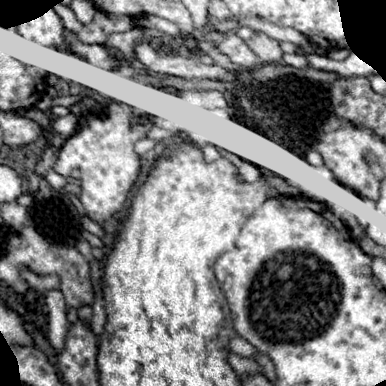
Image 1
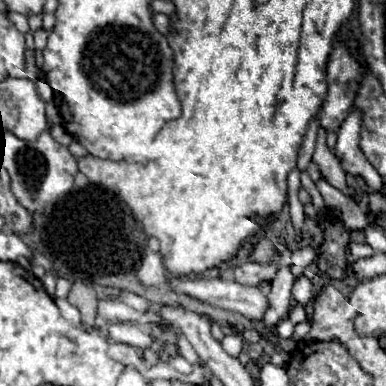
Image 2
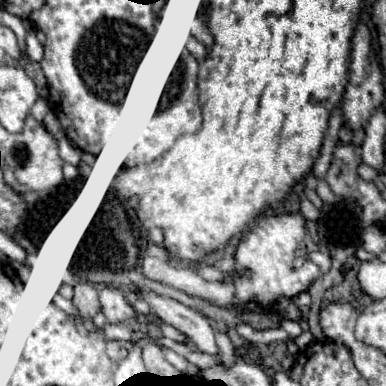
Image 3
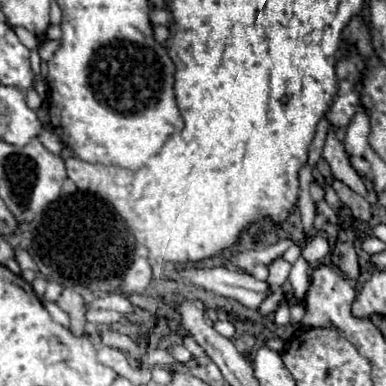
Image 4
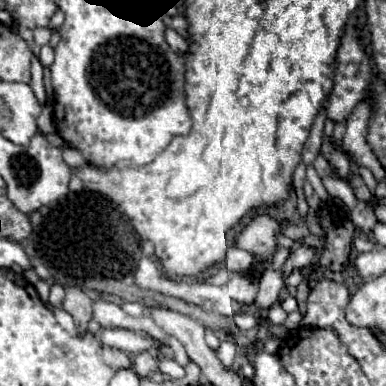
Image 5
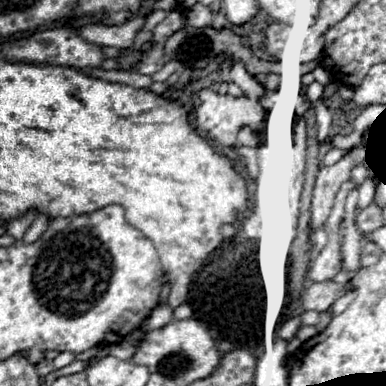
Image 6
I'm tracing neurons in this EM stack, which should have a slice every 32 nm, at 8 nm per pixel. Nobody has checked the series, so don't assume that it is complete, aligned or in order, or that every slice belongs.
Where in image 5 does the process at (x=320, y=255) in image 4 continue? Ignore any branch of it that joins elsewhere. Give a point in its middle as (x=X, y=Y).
(x=306, y=256)

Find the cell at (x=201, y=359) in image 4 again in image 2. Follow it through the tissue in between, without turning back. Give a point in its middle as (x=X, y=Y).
(x=186, y=349)

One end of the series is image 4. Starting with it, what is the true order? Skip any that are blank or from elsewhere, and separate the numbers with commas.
4, 2, 5, 6, 3, 1

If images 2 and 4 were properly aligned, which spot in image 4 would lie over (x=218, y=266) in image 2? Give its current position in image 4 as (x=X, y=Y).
(x=214, y=252)

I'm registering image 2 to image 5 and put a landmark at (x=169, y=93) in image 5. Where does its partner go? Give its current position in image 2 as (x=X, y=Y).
(x=161, y=80)

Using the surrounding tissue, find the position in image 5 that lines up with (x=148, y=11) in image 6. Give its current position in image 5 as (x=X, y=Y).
(x=377, y=169)

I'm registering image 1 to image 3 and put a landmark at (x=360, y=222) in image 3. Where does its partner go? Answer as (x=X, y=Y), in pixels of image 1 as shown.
(x=37, y=230)

